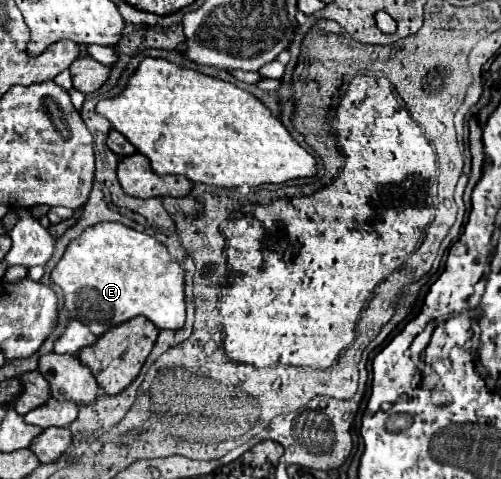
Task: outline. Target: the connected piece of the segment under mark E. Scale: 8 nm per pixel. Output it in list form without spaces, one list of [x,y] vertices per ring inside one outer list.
[[[104,222],[104,224],[94,224],[94,228],[86,228],[80,238],[74,238],[68,244],[64,256],[58,260],[50,278],[52,284],[56,284],[62,290],[64,308],[70,312],[70,316],[86,324],[90,332],[96,336],[136,316],[146,316],[150,322],[154,322],[156,328],[178,330],[184,326],[184,318],[186,318],[184,270],[180,268],[178,262],[170,258],[164,244],[124,224]]]

